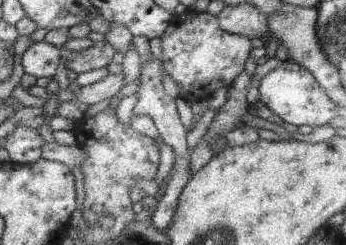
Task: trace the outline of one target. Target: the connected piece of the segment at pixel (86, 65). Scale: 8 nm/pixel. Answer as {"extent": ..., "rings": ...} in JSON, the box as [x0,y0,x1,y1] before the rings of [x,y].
{"extent":[61,40,116,74],"rings":[[[106,40],[93,41],[92,46],[78,51],[64,48],[61,51],[61,58],[67,70],[72,70],[75,74],[84,71],[94,70],[107,66],[112,62],[112,56],[116,54],[115,48]]]}

